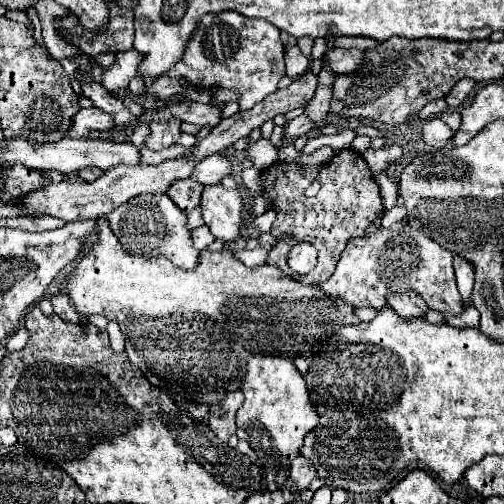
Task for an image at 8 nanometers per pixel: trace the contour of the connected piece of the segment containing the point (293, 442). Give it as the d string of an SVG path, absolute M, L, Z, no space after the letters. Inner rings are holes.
M252 356L248 360L246 376L242 378L242 392L246 400L236 414L236 436L240 440L246 440L252 450L256 450L258 462L262 464L266 474L268 490L274 492L282 486L282 480L288 478L292 460L300 456L304 438L318 426L320 416L310 400L302 374L288 358Z

